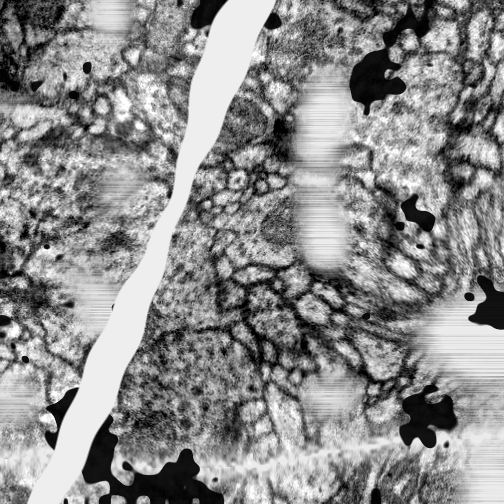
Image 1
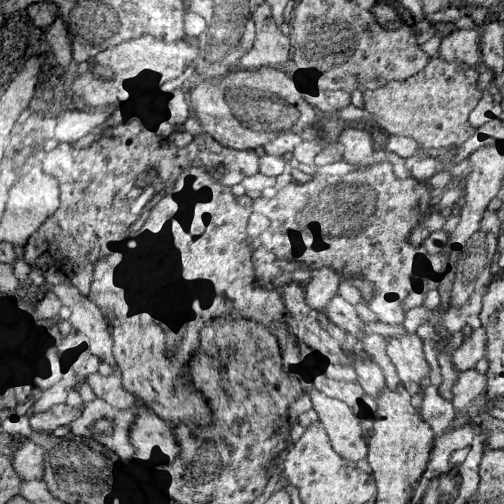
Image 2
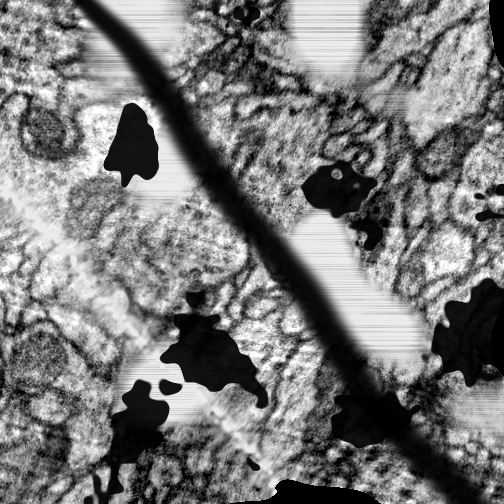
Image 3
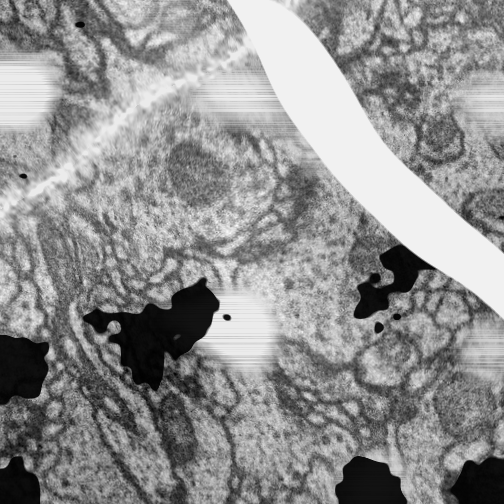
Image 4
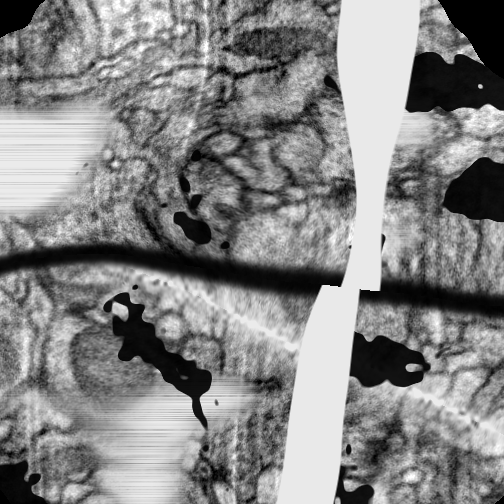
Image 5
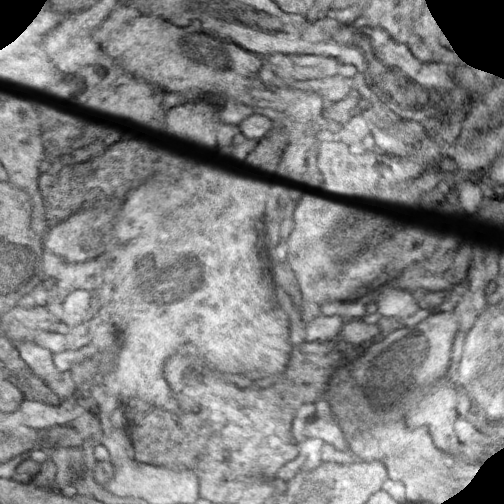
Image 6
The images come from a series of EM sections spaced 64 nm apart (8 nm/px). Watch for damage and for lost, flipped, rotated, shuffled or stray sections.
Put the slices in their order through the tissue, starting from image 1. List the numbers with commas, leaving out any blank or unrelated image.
1, 2, 5, 6, 4, 3

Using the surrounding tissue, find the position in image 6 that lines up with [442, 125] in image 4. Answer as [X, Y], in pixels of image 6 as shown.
[198, 383]

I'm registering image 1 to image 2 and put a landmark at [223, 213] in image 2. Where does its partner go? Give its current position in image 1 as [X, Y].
[191, 232]

